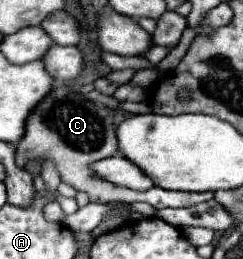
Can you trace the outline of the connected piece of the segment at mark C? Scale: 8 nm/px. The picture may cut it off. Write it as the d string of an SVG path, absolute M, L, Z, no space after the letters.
M55 86L53 92L33 110L27 120L27 132L21 142L17 142L17 166L25 166L29 160L53 160L61 172L61 180L71 184L75 190L83 190L89 194L91 202L147 202L161 208L185 208L213 198L213 192L173 192L163 188L151 188L147 192L137 192L129 188L115 186L111 182L103 182L91 170L91 164L113 156L117 152L117 136L111 114L105 108L89 102L67 86Z

